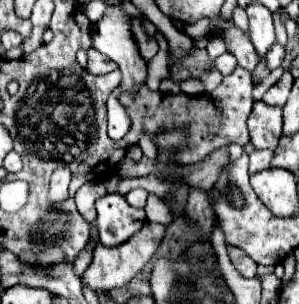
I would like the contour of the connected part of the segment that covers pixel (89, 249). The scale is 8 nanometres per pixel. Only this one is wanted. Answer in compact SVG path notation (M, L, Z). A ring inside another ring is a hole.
M91 231L91 237L89 237L89 241L87 241L85 249L79 253L79 257L77 257L77 259L75 259L75 263L73 263L77 273L83 273L83 271L91 265L91 261L93 261L93 249L95 249L95 245L97 245L93 239L95 239L95 233Z

